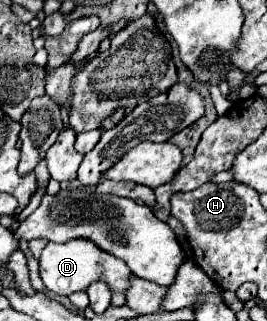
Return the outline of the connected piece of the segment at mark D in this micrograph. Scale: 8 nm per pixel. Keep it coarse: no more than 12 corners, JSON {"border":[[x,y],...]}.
{"border":[[88,239],[48,243],[40,277],[70,295],[92,281],[128,289],[132,271]]}

